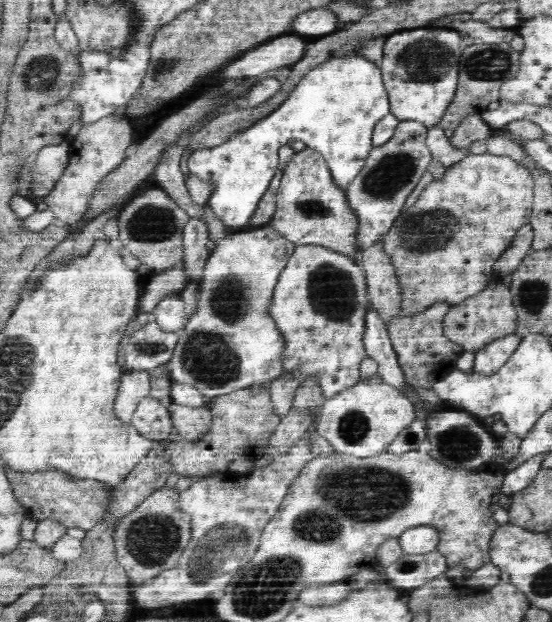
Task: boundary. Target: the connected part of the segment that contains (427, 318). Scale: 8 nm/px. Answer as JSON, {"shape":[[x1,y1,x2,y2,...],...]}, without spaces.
{"shape":[[436,303,417,315,389,320,387,329,393,344,393,351,397,354,398,364,403,371,406,383,410,386,431,390,433,382,456,369,457,360,463,354,464,349,443,334,443,322,450,307,448,303]]}

